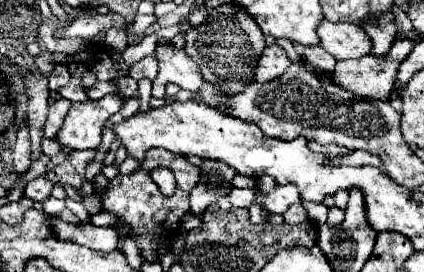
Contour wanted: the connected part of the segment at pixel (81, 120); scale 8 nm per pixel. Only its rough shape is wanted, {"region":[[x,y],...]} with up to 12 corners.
{"region":[[116,93],[74,103],[56,141],[96,149],[104,123],[124,107]]}

